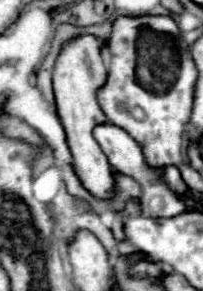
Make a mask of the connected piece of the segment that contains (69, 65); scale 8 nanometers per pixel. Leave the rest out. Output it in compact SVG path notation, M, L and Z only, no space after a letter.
M79 36L65 44L61 50L55 72L53 72L53 90L57 100L57 114L61 118L61 124L67 134L67 144L73 154L75 172L81 180L81 184L101 200L113 198L113 184L115 184L115 172L111 170L111 164L103 150L99 148L97 140L93 138L93 128L99 124L107 124L107 116L99 106L97 92L105 84L107 72L101 58L101 46L93 36Z

